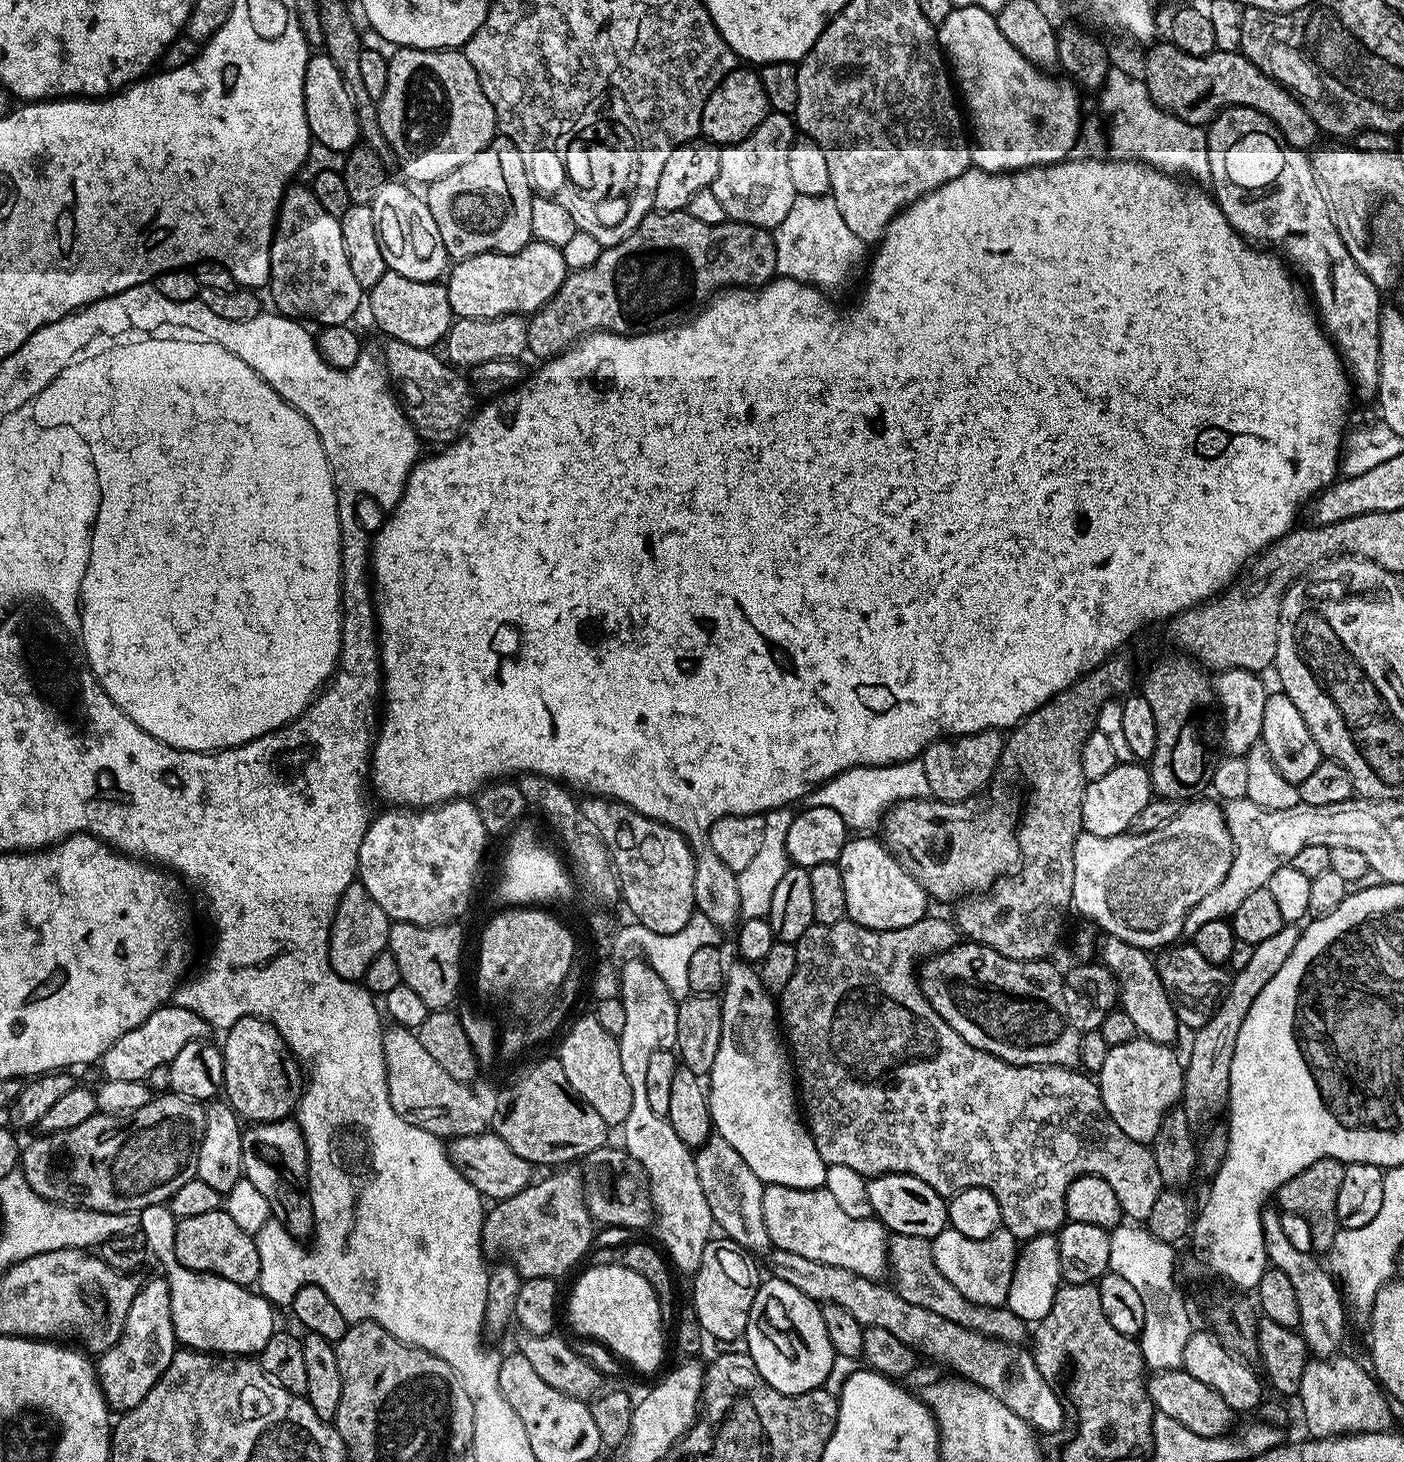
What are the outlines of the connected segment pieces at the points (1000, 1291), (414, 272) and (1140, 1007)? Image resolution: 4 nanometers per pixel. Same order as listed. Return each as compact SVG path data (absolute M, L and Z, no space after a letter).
M951 1226L943 1228L931 1241L934 1262L938 1270L972 1304L980 1307L999 1308L1007 1305L1010 1282L1018 1255L1018 1241L1014 1234L1001 1230L990 1234L990 1238L966 1238Z
M389 180L383 184L381 193L372 203L375 226L383 246L383 257L386 258L389 271L402 274L404 278L437 281L445 275L450 257L427 201L412 192L407 183L404 184Z
M1108 936L1104 944L1102 963L1114 975L1120 985L1118 997L1122 1008L1134 1022L1139 1035L1146 1040L1159 1044L1175 1045L1176 1035L1182 1032L1180 1019L1176 1017L1176 1006L1164 983L1160 980L1160 969L1157 961L1151 960L1145 949L1130 942L1122 942L1117 936Z

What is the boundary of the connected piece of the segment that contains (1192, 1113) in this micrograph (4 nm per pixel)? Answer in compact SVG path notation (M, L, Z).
M1285 926L1274 934L1274 938L1266 938L1266 942L1254 947L1250 963L1242 966L1231 977L1225 991L1224 999L1216 1008L1215 1014L1206 1022L1206 1026L1195 1029L1192 1040L1192 1053L1186 1056L1184 1070L1184 1095L1182 1107L1193 1126L1200 1126L1211 1118L1215 1112L1223 1113L1228 1106L1228 1083L1230 1082L1230 1062L1234 1062L1234 1045L1238 1042L1238 1030L1242 1030L1242 1022L1246 1022L1246 1014L1250 1014L1250 1006L1254 1006L1254 998L1262 994L1266 982L1282 970L1282 962L1290 958L1290 950L1298 942L1301 929L1296 926Z

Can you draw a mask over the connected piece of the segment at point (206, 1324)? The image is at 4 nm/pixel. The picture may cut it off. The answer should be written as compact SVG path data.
M167 1203L143 1208L139 1214L138 1230L148 1243L151 1259L166 1266L171 1317L177 1341L191 1351L215 1355L259 1354L276 1331L274 1306L264 1296L245 1285L230 1282L218 1275L192 1271L178 1263L174 1254L177 1219Z

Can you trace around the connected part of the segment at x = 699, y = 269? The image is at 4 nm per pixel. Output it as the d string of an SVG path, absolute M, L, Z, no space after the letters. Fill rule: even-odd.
M651 210L636 225L637 228L625 240L617 239L615 244L609 244L600 251L594 266L586 266L577 272L569 271L554 298L531 313L528 352L536 355L537 361L556 359L592 332L641 336L647 332L661 332L663 328L675 328L677 324L692 319L716 293L729 288L760 288L776 276L776 238L767 228L730 219L722 224L698 222L698 218L686 210Z

